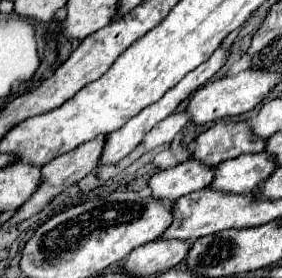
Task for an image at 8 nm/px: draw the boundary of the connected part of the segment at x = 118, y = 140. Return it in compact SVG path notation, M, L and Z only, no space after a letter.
M222 43L214 53L212 53L212 57L206 61L206 63L202 63L198 69L194 69L194 71L190 71L188 75L184 75L184 79L182 81L178 81L170 91L166 91L166 95L158 101L158 103L152 103L150 107L144 107L136 117L132 117L124 127L120 127L118 131L114 131L114 133L110 133L108 135L108 139L106 139L106 151L102 153L102 159L100 159L100 163L102 165L112 165L112 163L116 163L116 161L120 161L122 157L126 157L128 153L132 153L134 149L136 149L136 145L144 139L144 135L156 125L156 123L160 123L162 119L166 119L168 115L172 115L174 111L176 111L176 107L182 103L182 101L186 101L194 91L198 91L202 85L206 85L218 71L220 71L220 67L226 63L226 59L228 59L228 55L230 55L230 51L232 51L232 43Z

